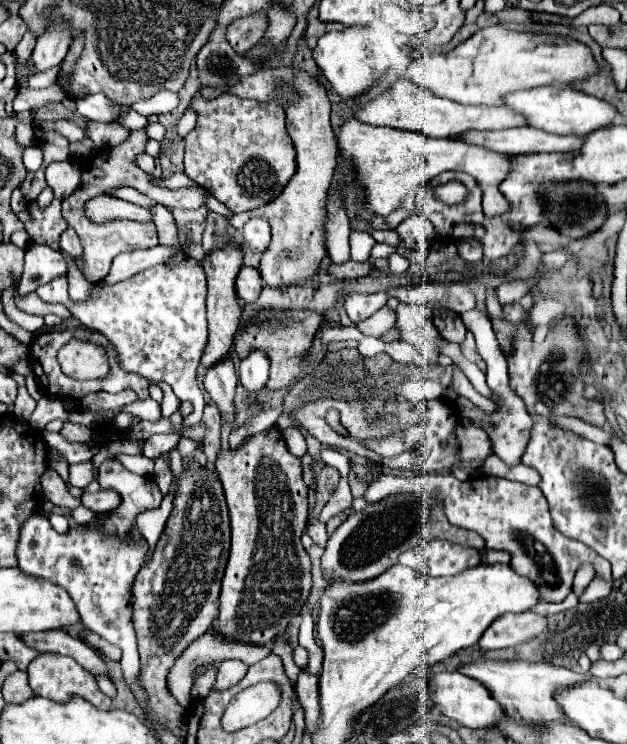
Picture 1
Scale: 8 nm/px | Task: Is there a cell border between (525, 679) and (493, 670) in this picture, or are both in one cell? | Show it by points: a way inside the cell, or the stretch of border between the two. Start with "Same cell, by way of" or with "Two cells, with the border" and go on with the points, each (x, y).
Same cell, by way of (509, 672)

